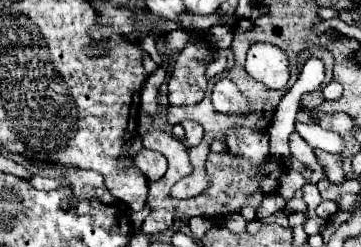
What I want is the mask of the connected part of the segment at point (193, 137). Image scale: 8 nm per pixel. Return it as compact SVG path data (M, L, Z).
M183 121L181 125L185 127L185 135L187 135L187 145L189 145L189 147L197 145L197 143L203 139L205 129L203 129L199 123L195 123L195 121Z

